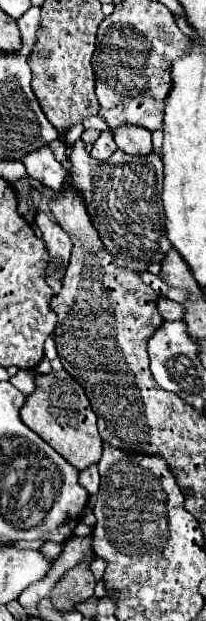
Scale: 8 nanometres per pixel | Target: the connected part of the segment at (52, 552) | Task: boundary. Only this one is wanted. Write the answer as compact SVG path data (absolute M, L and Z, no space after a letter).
M45 542L43 546L41 546L41 554L45 554L49 560L55 560L61 552L63 552L63 548L65 548L65 542L63 544L57 544L57 542Z

